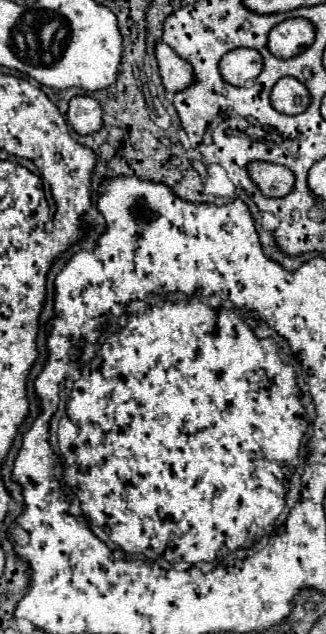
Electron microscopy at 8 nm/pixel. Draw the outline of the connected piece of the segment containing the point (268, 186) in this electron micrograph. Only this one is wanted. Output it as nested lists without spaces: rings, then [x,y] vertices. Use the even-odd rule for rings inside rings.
[[[253,161],[249,173],[265,197],[285,197],[295,185],[293,171],[277,163]]]

